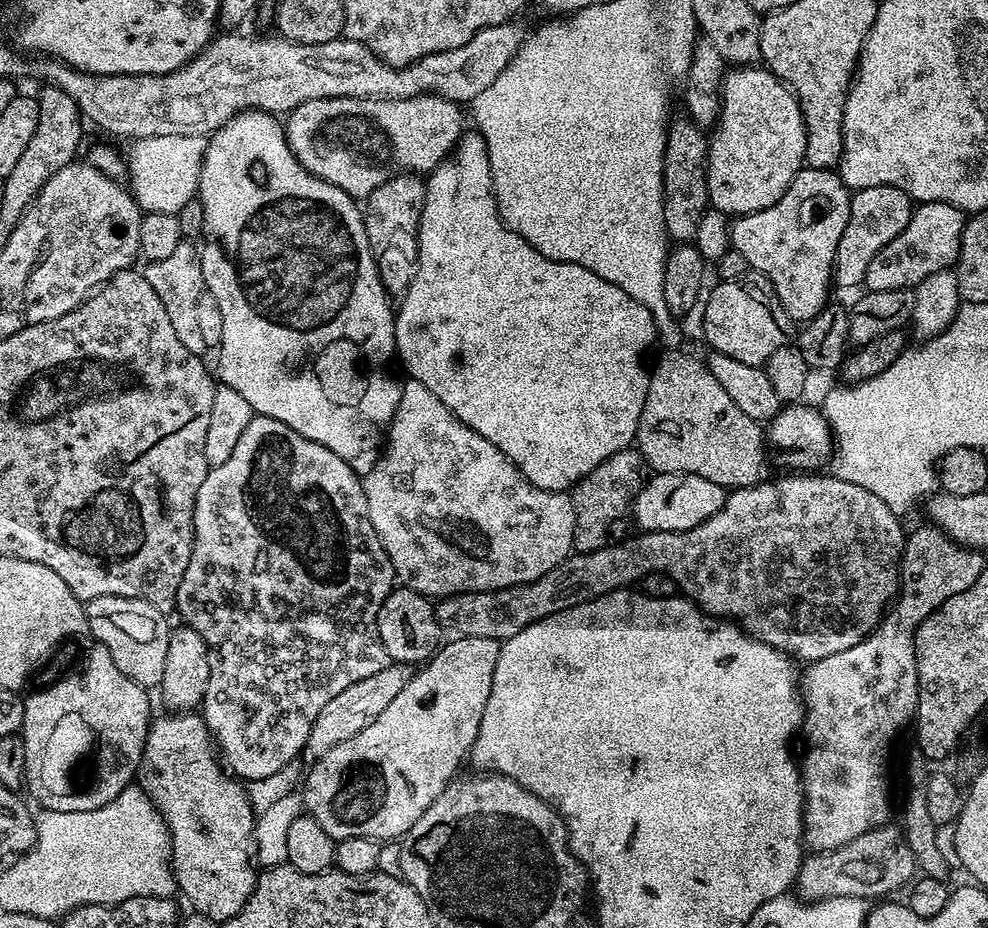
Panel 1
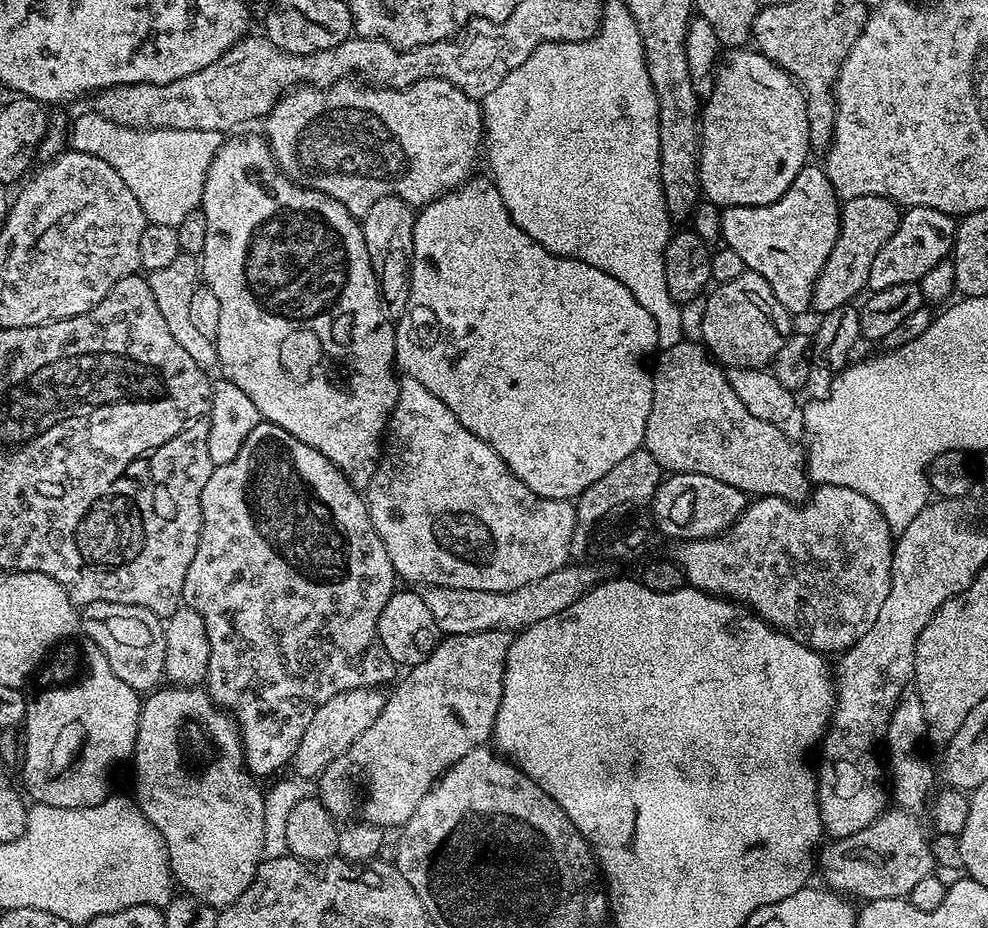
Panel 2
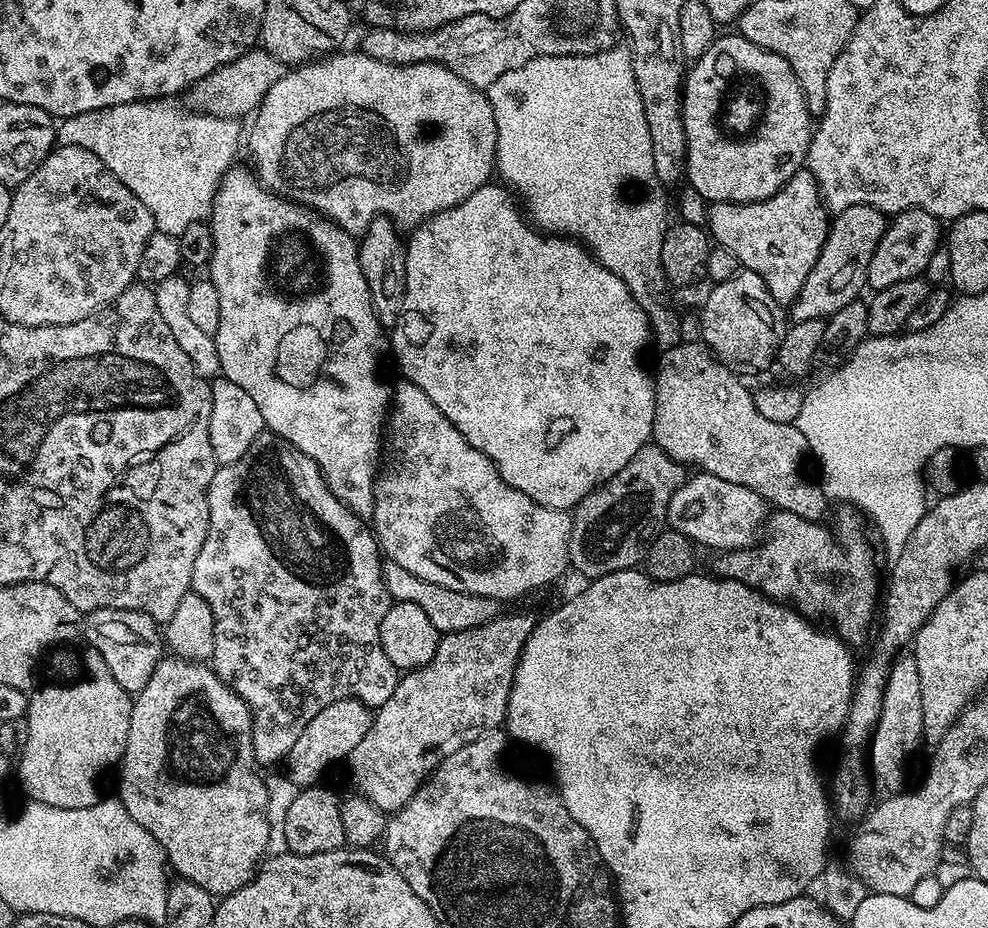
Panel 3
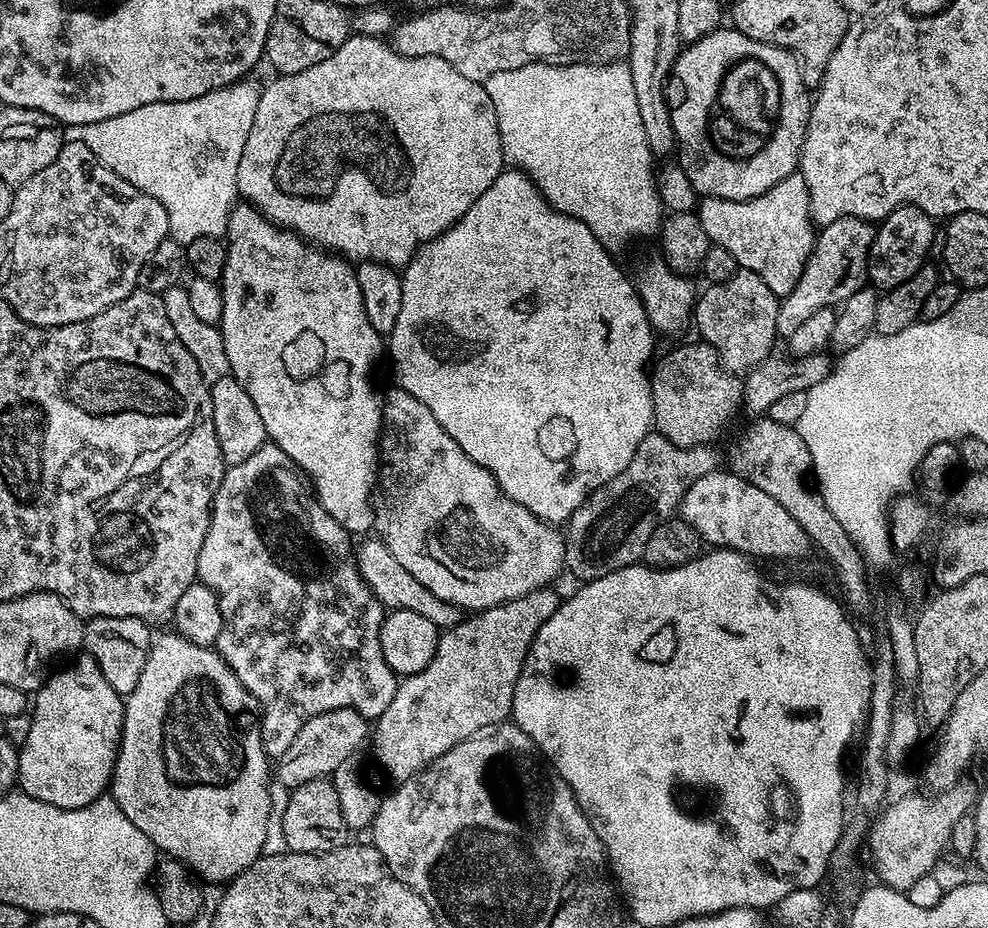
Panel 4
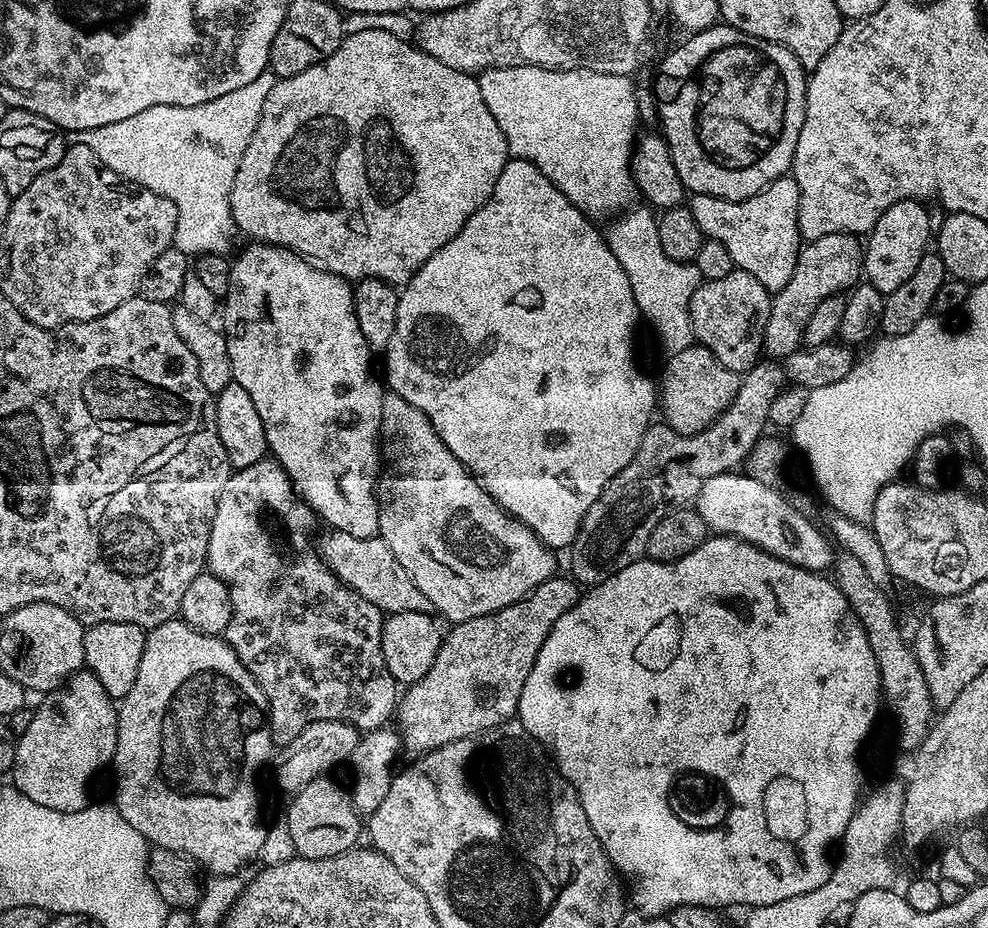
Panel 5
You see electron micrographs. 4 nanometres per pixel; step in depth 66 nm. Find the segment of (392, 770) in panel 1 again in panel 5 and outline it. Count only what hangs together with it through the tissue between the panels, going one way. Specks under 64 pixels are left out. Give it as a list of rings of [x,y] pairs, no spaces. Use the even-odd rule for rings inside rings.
[[[554,574],[529,596],[482,618],[452,624],[441,639],[434,666],[418,682],[407,685],[398,700],[398,731],[405,753],[423,754],[435,748],[479,736],[500,724],[509,723],[518,713],[522,686],[530,666],[546,642],[546,634],[580,601],[581,585],[567,575]]]

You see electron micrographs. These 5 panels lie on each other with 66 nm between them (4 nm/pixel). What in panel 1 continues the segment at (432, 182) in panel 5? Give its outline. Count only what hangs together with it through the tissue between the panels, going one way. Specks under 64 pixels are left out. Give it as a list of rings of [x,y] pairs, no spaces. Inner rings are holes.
[[[435,94],[418,96],[414,100],[359,100],[358,98],[350,98],[349,96],[311,100],[310,102],[302,102],[294,111],[287,113],[286,131],[288,133],[288,145],[296,156],[297,162],[307,172],[317,176],[319,180],[325,180],[342,190],[346,190],[346,194],[350,194],[353,198],[367,198],[375,188],[382,186],[382,182],[386,182],[391,176],[397,174],[430,174],[442,161],[447,160],[466,131],[466,125],[464,125],[464,120],[466,124],[466,112],[465,109],[463,112],[460,108],[463,107],[457,101],[448,100],[444,96],[437,96]]]

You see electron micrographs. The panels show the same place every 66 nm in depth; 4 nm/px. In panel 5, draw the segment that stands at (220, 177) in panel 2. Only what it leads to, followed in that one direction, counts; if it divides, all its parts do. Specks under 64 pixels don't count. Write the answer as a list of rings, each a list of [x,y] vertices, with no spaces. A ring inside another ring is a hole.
[[[252,242],[247,245],[249,248],[244,248],[240,252],[240,257],[237,260],[231,261],[232,269],[230,270],[230,290],[228,295],[223,297],[222,300],[222,316],[224,312],[224,324],[222,323],[222,331],[226,338],[226,350],[230,350],[230,366],[232,367],[232,378],[235,384],[242,386],[242,390],[246,390],[246,394],[250,394],[250,399],[254,401],[254,407],[258,410],[258,418],[262,418],[262,426],[266,430],[266,442],[268,443],[269,453],[276,459],[278,463],[286,470],[288,477],[292,482],[293,488],[296,490],[296,495],[303,503],[309,504],[312,507],[312,511],[316,513],[317,517],[321,521],[324,520],[329,525],[329,529],[337,532],[345,532],[346,534],[354,534],[354,538],[370,538],[377,535],[380,531],[378,526],[378,514],[380,513],[380,506],[376,502],[376,486],[378,483],[378,477],[382,467],[382,449],[378,443],[380,438],[380,423],[382,422],[382,402],[384,401],[384,393],[386,391],[385,385],[380,384],[372,377],[372,372],[368,369],[368,355],[370,355],[370,349],[366,338],[362,338],[362,330],[358,330],[358,318],[354,314],[354,298],[352,297],[353,285],[341,278],[338,274],[330,274],[324,272],[315,264],[311,264],[309,260],[304,260],[296,252],[290,251],[288,248],[279,248],[273,244],[262,244],[259,242]]]

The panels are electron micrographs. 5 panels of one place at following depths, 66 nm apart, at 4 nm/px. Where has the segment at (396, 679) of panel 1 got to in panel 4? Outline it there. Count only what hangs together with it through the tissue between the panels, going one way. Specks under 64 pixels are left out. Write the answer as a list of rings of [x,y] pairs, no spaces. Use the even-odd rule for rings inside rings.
[[[352,708],[330,710],[326,714],[318,714],[298,730],[294,742],[290,742],[290,750],[278,757],[274,764],[275,779],[289,790],[302,786],[306,782],[314,782],[331,777],[342,762],[353,759],[357,755],[360,743],[370,736],[370,724],[362,714]]]

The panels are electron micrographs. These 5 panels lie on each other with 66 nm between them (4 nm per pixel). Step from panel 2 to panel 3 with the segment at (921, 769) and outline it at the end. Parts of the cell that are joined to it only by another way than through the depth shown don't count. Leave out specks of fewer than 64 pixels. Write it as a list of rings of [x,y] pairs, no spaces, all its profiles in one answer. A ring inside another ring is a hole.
[[[913,653],[897,655],[892,661],[891,672],[884,697],[882,714],[870,741],[870,772],[877,781],[884,780],[889,793],[905,791],[904,775],[908,772],[908,755],[916,748],[919,740],[925,739],[924,711],[922,710],[922,686],[918,682],[917,660]]]

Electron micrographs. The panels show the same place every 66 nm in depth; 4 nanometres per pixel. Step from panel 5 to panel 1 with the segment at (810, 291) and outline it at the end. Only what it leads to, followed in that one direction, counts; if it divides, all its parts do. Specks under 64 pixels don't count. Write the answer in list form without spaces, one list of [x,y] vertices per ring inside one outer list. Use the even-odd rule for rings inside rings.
[[[866,186],[855,189],[851,193],[850,218],[846,222],[846,230],[842,230],[842,238],[838,238],[838,250],[834,254],[832,278],[835,287],[860,288],[866,278],[866,270],[870,262],[902,230],[906,230],[906,222],[910,222],[914,211],[914,202],[902,190],[892,186]]]

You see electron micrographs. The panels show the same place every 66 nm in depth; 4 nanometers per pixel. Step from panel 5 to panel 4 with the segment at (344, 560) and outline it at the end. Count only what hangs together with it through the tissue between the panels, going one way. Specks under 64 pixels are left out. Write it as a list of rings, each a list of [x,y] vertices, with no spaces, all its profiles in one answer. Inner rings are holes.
[[[368,539],[372,540],[366,541],[361,548],[359,545],[355,549],[354,559],[356,565],[360,567],[360,573],[366,586],[370,586],[370,590],[385,609],[414,610],[414,614],[422,614],[422,618],[430,618],[430,622],[434,622],[434,626],[441,630],[453,628],[455,624],[460,623],[462,619],[461,609],[455,608],[450,602],[446,602],[442,598],[438,598],[438,594],[430,594],[430,590],[426,590],[426,586],[422,586],[422,582],[418,582],[418,578],[414,578],[414,574],[408,573],[398,562],[398,558],[394,558],[394,554],[390,554],[390,550],[380,539]]]

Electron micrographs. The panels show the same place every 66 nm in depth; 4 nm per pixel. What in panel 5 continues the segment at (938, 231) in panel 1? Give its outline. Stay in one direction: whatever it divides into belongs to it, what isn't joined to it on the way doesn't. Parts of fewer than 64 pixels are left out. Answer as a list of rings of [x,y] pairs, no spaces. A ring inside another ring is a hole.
[[[919,200],[898,202],[885,210],[872,231],[867,233],[862,276],[879,292],[887,294],[898,290],[898,286],[902,286],[902,282],[906,282],[906,278],[910,278],[910,274],[918,270],[918,262],[922,262],[929,251],[934,224],[928,221],[928,212],[924,208],[927,207]]]

